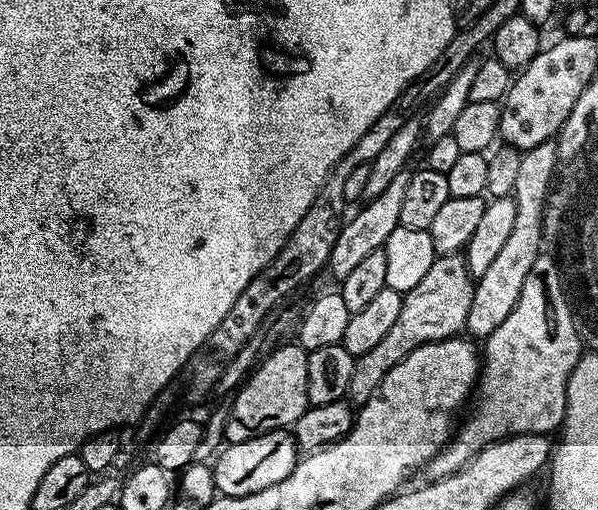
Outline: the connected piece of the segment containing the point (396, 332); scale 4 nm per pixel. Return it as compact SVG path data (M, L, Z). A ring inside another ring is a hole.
M465 255L438 256L428 269L428 274L410 292L402 297L400 315L388 329L388 334L368 354L357 357L352 370L352 382L348 382L348 399L351 405L361 406L374 397L382 379L412 350L437 340L449 340L466 327L468 306L472 306L475 281L466 265Z

